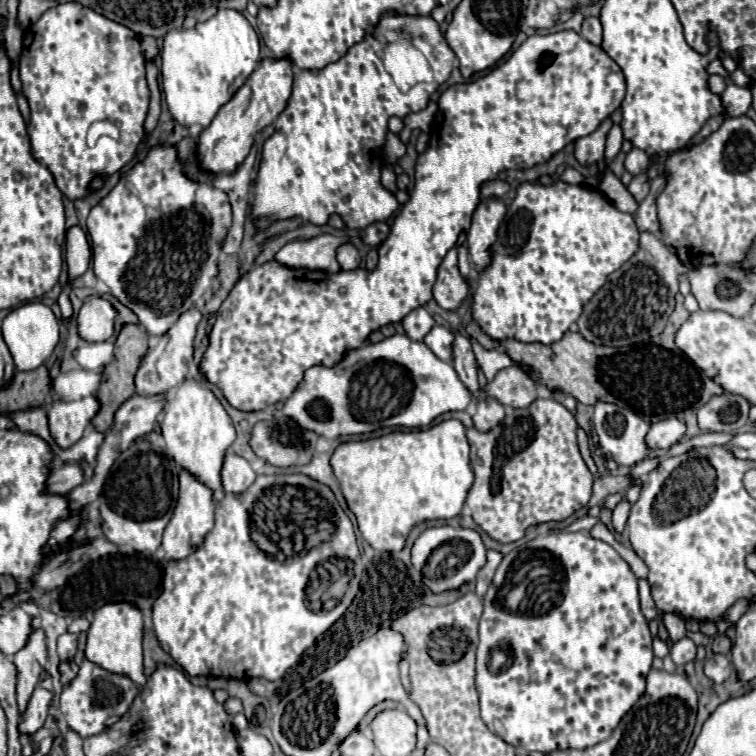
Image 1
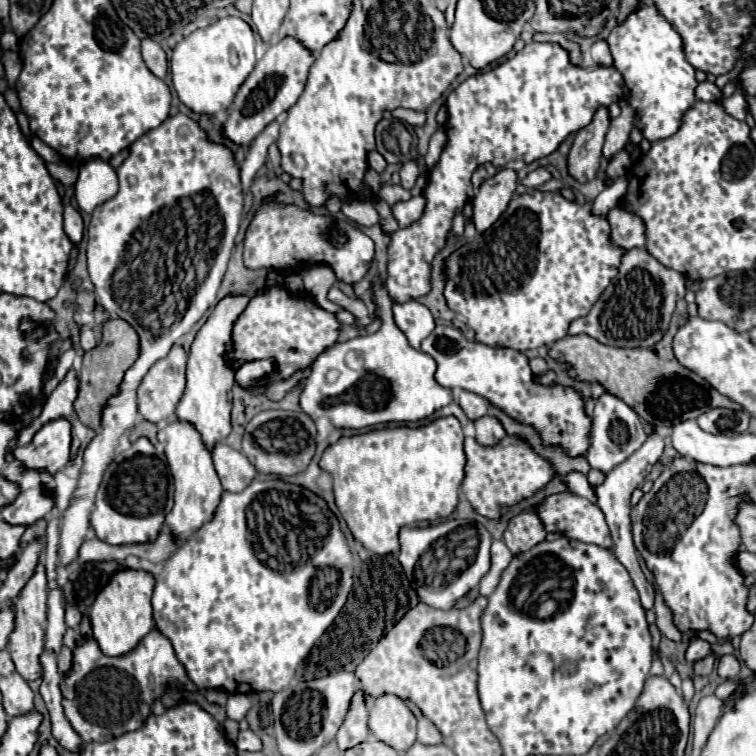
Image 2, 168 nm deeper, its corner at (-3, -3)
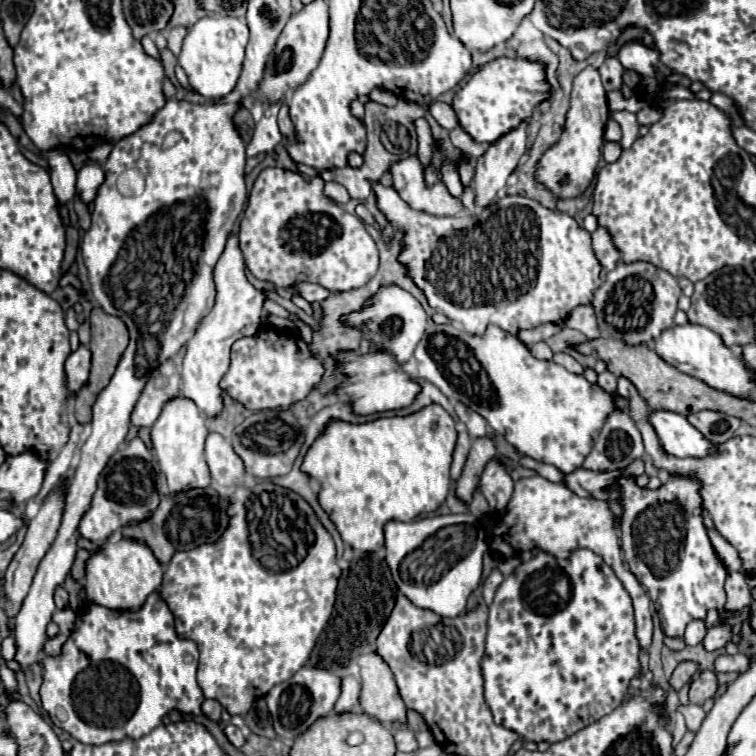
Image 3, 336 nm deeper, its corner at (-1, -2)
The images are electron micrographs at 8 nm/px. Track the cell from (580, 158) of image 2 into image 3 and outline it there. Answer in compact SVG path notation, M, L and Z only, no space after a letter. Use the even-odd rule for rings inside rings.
M585 67L573 81L571 109L567 113L567 123L561 139L547 149L537 165L537 181L545 183L553 193L561 197L579 197L595 177L597 163L601 159L603 129L609 119L609 107L605 99L605 89L595 67Z

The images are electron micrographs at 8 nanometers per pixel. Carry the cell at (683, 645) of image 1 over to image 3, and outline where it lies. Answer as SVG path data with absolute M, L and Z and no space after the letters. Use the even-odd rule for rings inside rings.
M715 625L707 631L707 635L703 639L703 647L707 651L717 651L717 649L723 649L729 639L731 639L731 627L729 625Z

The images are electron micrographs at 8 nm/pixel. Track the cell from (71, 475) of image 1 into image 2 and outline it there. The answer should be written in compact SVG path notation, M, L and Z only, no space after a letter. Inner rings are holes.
M31 488L31 490L21 490L19 498L11 502L11 506L5 506L1 510L3 522L19 524L19 526L29 526L37 522L39 518L49 516L53 508L55 498L53 496L43 496L43 488Z

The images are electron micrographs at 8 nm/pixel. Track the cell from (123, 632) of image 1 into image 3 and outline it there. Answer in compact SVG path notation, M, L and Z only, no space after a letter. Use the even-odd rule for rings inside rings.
M121 539L117 543L103 545L87 561L87 599L93 605L107 607L111 611L137 611L145 599L161 585L163 567L153 557L151 549L141 541Z

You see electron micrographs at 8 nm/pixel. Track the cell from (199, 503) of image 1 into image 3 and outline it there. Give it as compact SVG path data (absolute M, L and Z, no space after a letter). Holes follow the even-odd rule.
M177 397L169 401L169 405L165 405L161 417L151 427L151 441L161 471L167 477L169 493L205 489L211 485L211 475L203 453L205 437L207 437L205 417L201 417L201 411L197 409L197 405L193 405L193 401L185 401L183 397Z

